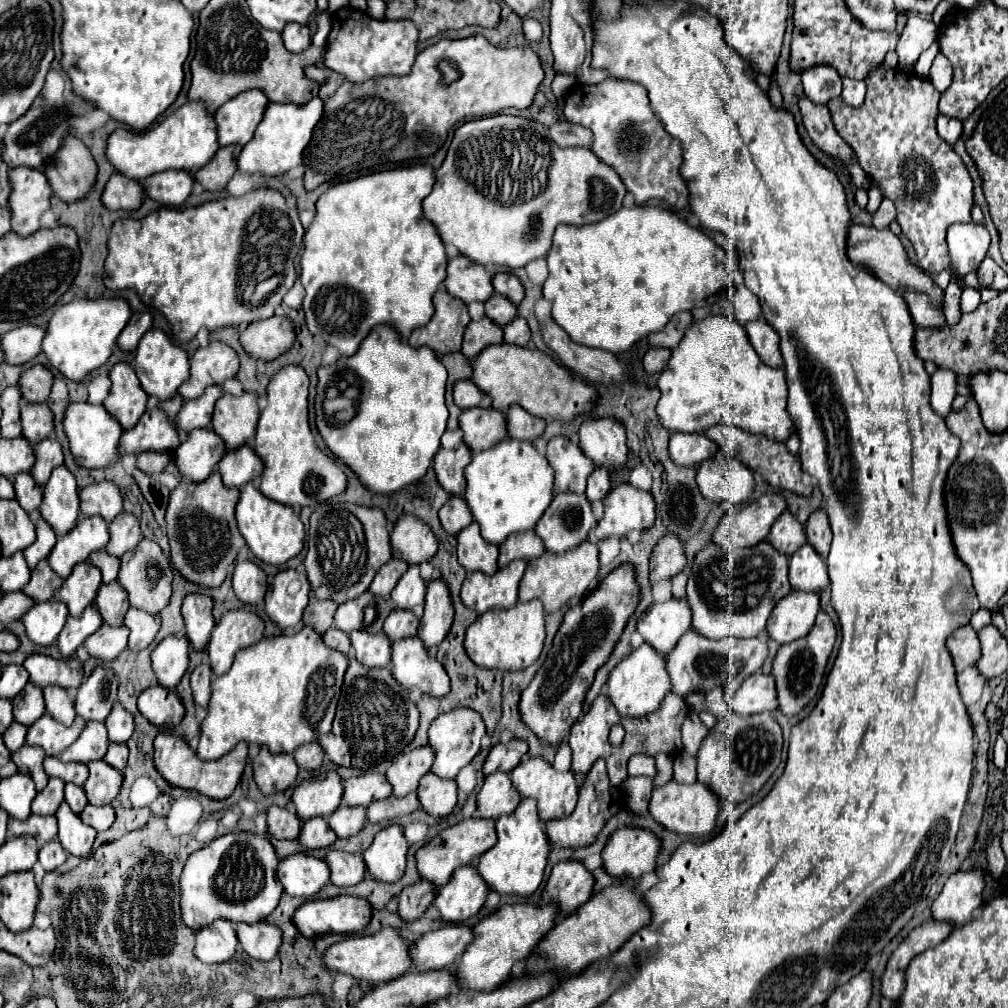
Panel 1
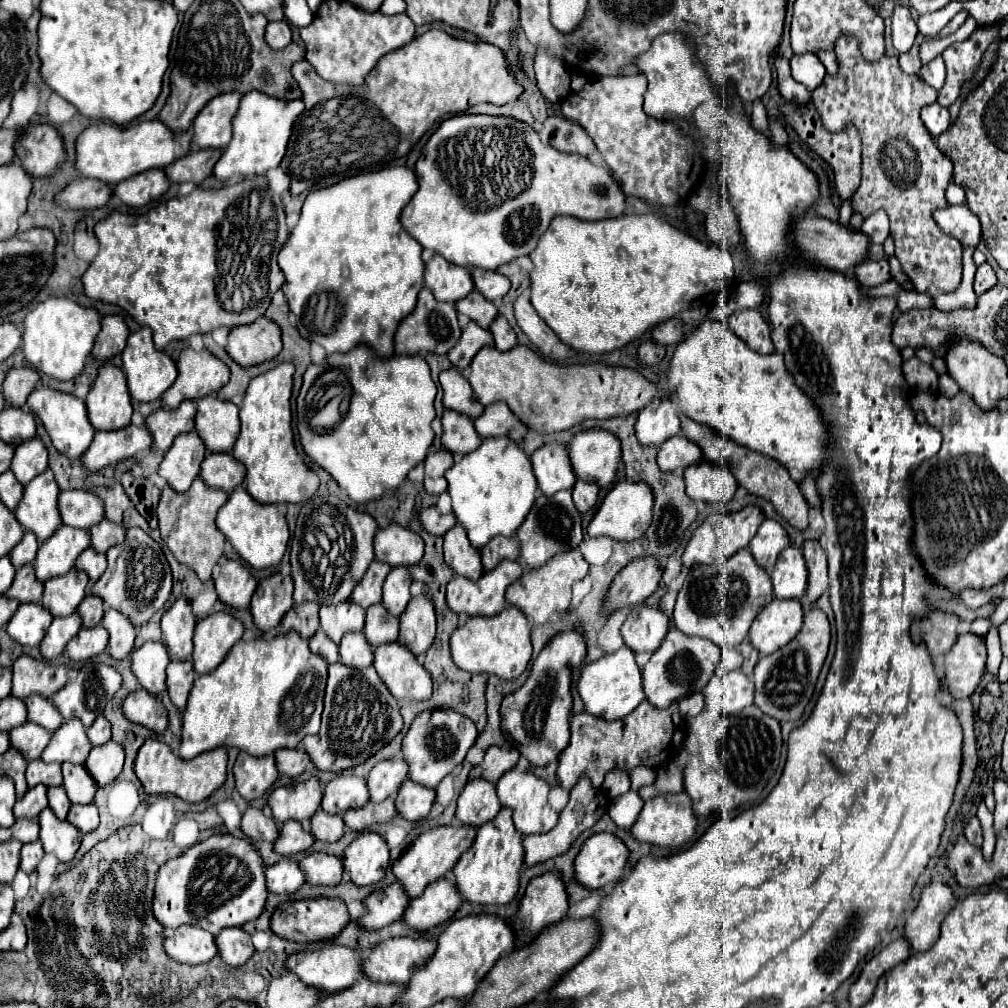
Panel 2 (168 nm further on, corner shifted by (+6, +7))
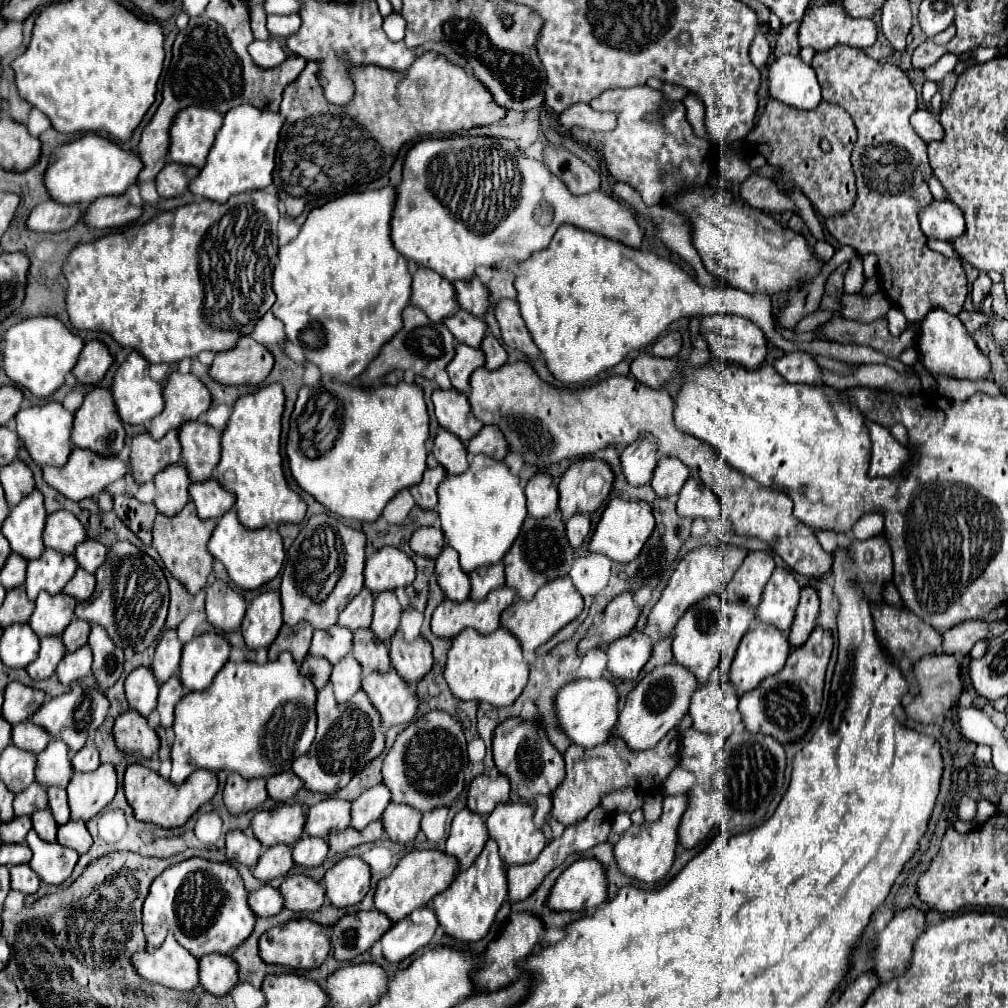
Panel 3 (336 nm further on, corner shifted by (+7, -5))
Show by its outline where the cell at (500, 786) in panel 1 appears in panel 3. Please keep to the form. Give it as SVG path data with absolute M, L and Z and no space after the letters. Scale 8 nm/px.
M462 809L454 815L450 835L446 841L446 853L460 859L460 869L466 869L474 863L488 841L486 817L470 809Z

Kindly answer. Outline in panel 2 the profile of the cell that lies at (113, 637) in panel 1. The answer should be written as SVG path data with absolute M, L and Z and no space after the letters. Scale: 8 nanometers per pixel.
M101 625L93 627L93 629L81 629L77 633L77 637L73 637L69 641L67 657L71 661L91 659L107 649L107 641L109 641L109 633Z

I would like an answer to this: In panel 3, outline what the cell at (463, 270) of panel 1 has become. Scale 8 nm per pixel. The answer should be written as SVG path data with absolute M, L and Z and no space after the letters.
M420 267L414 273L410 303L424 309L432 321L442 321L458 309L454 285L428 267Z

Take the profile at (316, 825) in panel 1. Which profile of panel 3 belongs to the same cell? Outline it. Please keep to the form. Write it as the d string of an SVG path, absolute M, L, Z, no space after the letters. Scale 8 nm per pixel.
M280 843L280 845L264 849L264 853L260 855L260 861L256 863L254 877L258 877L258 879L268 883L268 881L272 881L276 877L286 875L292 867L294 867L292 845Z

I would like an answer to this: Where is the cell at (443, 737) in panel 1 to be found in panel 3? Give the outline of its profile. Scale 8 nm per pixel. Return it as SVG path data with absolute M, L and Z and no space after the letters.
M430 711L410 723L388 751L382 767L384 783L392 791L394 803L408 803L426 813L436 807L450 807L464 789L468 767L466 737L456 719L444 711Z

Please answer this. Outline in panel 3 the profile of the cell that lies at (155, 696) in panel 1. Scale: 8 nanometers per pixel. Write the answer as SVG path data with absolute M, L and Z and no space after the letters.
M134 709L122 713L114 723L114 739L116 745L130 753L140 753L144 757L152 757L160 749L160 739L156 731L148 725L146 717L136 713Z

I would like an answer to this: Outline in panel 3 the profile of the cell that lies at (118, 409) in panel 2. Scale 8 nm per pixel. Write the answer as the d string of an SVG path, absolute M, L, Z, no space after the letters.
M104 387L92 389L84 397L82 407L74 415L74 429L72 429L74 447L90 449L90 451L96 451L100 455L118 455L122 451L122 447L124 447L124 439L126 439L124 423L116 413L114 397L112 397L110 389L104 389Z

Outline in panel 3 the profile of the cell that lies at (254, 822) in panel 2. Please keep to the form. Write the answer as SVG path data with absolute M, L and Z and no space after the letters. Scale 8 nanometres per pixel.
M234 829L226 835L226 855L228 855L228 861L232 863L244 863L252 867L260 859L262 849L264 847L252 833Z

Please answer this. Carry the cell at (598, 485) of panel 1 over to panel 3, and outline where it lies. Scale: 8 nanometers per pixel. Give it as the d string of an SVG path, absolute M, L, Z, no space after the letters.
M576 513L566 521L566 533L572 547L578 547L590 531L590 517L586 513Z

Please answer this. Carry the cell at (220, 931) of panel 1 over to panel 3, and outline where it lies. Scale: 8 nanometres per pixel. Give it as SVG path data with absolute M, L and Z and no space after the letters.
M166 937L166 941L152 951L136 953L132 963L144 979L168 989L190 991L200 981L198 959L174 941L174 937Z

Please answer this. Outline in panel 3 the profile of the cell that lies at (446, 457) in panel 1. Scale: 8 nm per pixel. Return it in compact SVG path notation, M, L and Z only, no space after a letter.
M440 465L434 467L434 469L426 469L422 481L410 489L416 503L422 509L430 511L438 505L438 485L444 481L444 477L446 477L446 469L440 467Z

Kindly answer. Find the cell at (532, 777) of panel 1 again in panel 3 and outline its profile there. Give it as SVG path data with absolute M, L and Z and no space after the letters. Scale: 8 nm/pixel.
M498 803L486 823L488 823L488 835L498 841L500 857L504 857L506 865L522 865L534 861L548 843L546 835L536 827L534 807L530 807L528 803Z

